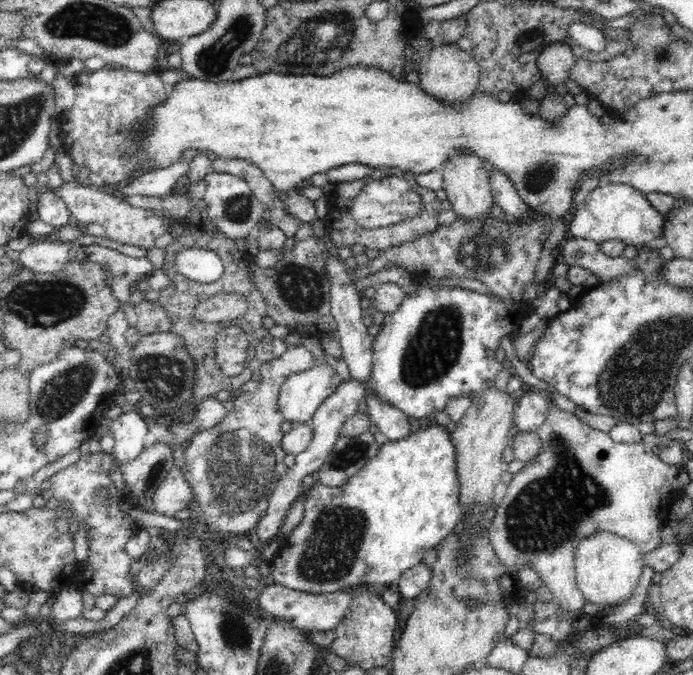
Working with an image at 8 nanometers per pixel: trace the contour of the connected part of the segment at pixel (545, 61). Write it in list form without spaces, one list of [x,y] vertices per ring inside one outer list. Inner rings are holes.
[[[552,42],[540,52],[537,67],[541,78],[544,79],[551,89],[560,84],[565,84],[571,77],[570,68],[575,62],[575,54],[569,44],[565,42]]]

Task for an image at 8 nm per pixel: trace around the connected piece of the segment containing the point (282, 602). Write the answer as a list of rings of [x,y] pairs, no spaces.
[[[267,582],[265,585],[254,592],[260,604],[260,608],[270,614],[291,622],[296,628],[310,636],[324,630],[335,630],[338,622],[342,620],[343,612],[346,611],[347,604],[350,603],[350,596],[347,590],[332,592],[330,594],[312,594],[294,590],[281,584]]]

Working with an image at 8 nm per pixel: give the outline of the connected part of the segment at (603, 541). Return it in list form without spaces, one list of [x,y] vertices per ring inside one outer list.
[[[598,530],[583,535],[575,544],[575,582],[583,597],[590,604],[618,606],[628,600],[638,584],[644,570],[644,556],[637,546],[627,538],[620,538],[610,531]]]

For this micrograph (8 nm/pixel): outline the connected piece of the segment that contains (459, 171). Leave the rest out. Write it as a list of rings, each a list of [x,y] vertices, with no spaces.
[[[460,154],[444,164],[443,186],[451,210],[458,216],[476,220],[492,206],[489,171],[482,168],[482,161],[469,154]]]

